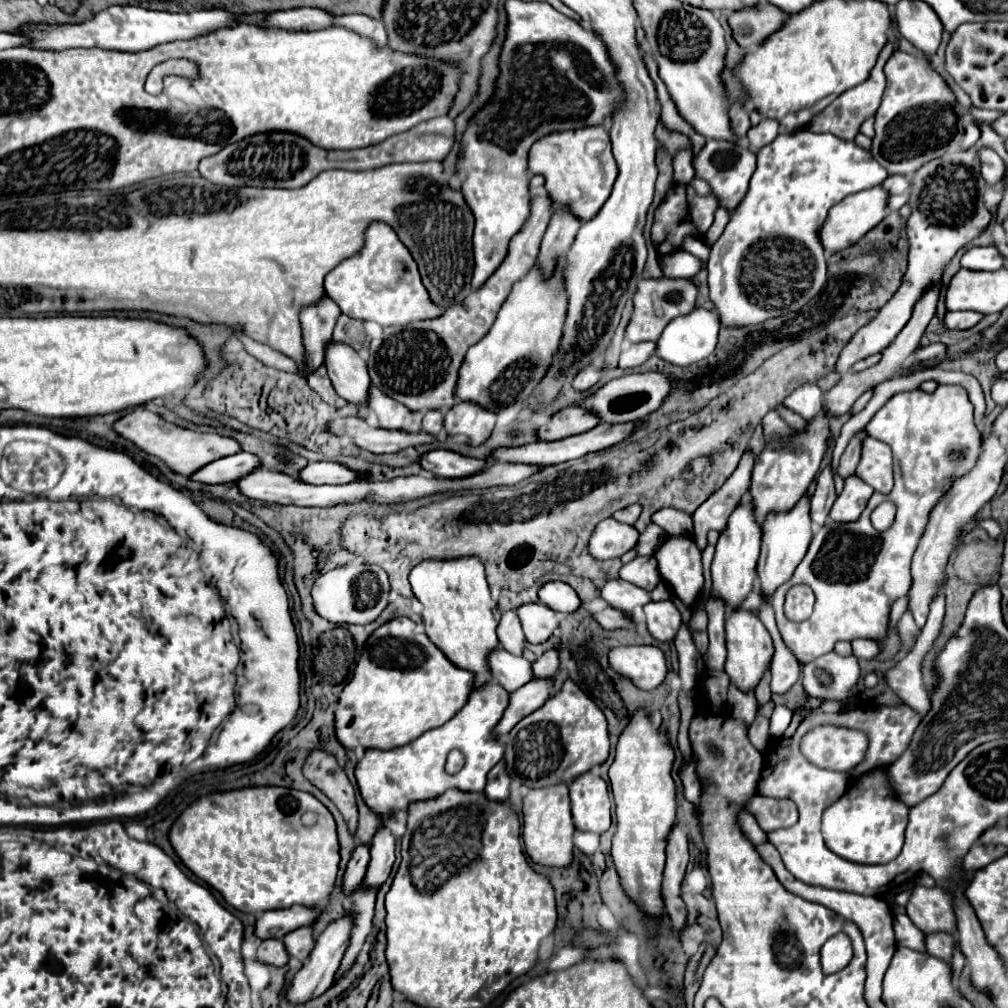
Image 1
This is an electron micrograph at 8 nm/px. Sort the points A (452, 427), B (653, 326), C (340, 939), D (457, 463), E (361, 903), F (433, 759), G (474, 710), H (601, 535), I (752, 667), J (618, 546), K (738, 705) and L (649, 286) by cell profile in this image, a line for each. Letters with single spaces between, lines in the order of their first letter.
A
B L
C
D
E
F G
H J
I
K

